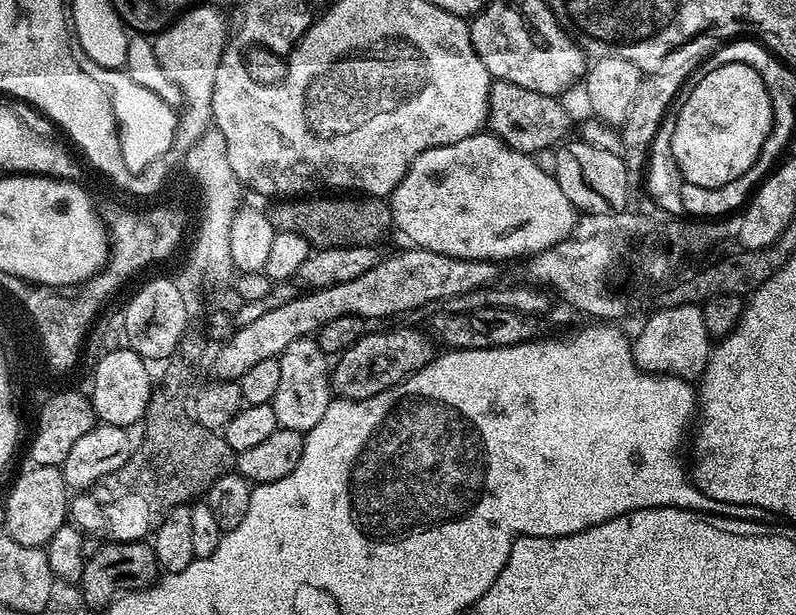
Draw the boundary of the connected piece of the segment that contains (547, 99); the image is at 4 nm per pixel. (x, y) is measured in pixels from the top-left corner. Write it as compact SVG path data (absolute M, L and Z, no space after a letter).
M493 79L492 85L488 87L487 127L493 136L506 141L511 148L519 152L535 154L544 149L555 149L569 135L569 133L567 134L568 112L559 104L560 102L557 97L526 90L526 86L518 86L509 80Z

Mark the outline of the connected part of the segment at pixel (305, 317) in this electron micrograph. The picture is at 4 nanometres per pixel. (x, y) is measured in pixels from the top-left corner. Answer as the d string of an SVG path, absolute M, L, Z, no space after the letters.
M408 246L405 252L397 256L388 256L377 259L366 274L358 274L358 278L350 278L350 282L338 282L334 286L326 286L315 290L305 291L305 296L293 295L282 306L262 314L262 318L254 318L254 322L237 327L230 339L223 341L212 360L212 372L217 381L239 381L250 366L263 360L274 360L280 357L286 350L286 346L294 340L311 337L319 332L326 322L334 322L334 318L343 316L362 316L365 321L380 320L383 316L396 316L399 312L412 312L415 308L427 309L430 302L438 302L442 298L454 298L454 294L466 294L479 288L489 287L496 276L497 265L491 260L467 260L466 258L454 258L446 254L431 252L425 248Z

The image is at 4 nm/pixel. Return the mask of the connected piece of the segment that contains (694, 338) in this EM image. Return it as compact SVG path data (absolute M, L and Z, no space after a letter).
M695 304L656 308L632 344L632 359L643 372L677 376L692 382L703 376L710 355L710 337L702 318L702 307Z

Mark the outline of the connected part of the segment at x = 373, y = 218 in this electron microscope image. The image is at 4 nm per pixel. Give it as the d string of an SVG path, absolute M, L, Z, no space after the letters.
M295 196L275 201L266 213L276 232L298 233L311 247L351 248L378 244L393 227L391 205L383 197L310 198Z

